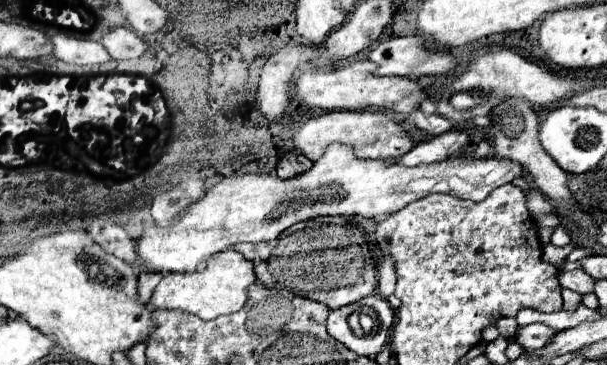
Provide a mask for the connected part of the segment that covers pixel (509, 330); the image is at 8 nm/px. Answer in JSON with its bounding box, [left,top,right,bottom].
[497,317,517,339]

